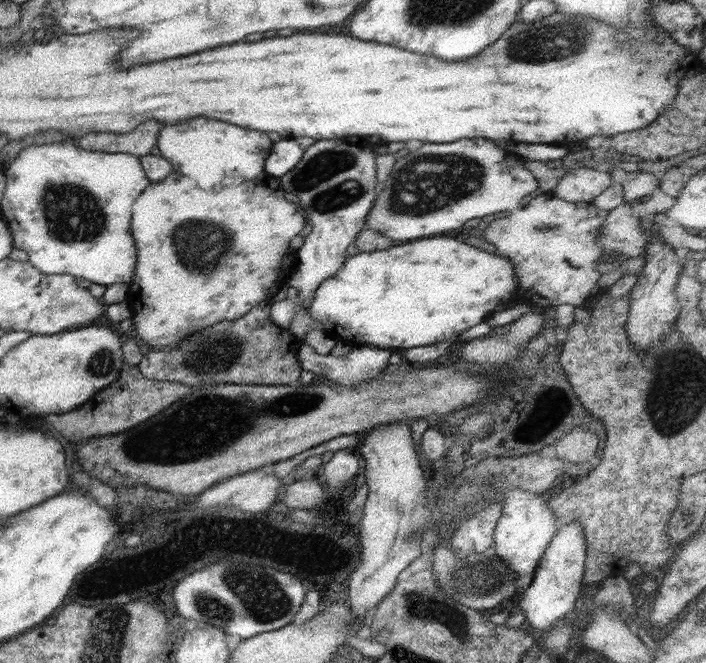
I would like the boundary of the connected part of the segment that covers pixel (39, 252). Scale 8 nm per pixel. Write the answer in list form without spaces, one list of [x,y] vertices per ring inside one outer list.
[[[70,142],[28,146],[4,173],[7,181],[1,201],[2,217],[12,232],[14,247],[27,252],[30,263],[40,272],[72,274],[100,286],[128,283],[133,278],[138,250],[130,238],[130,214],[136,196],[150,185],[137,156],[123,152],[86,152]]]

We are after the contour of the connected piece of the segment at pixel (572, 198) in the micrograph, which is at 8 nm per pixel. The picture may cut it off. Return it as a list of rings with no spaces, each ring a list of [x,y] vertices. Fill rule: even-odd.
[[[590,168],[574,169],[560,179],[554,195],[565,202],[592,203],[612,183],[609,172],[599,172]]]

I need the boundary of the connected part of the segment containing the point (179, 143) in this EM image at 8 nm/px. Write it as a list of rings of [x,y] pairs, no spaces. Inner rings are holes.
[[[192,118],[162,128],[157,146],[176,172],[192,178],[200,188],[210,190],[214,186],[232,186],[256,178],[264,170],[272,142],[268,134],[258,130],[210,118]]]

